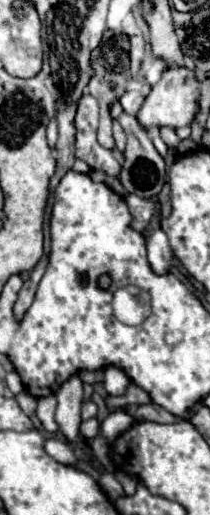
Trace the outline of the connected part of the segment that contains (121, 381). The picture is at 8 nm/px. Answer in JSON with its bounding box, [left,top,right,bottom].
[104,367,130,395]

